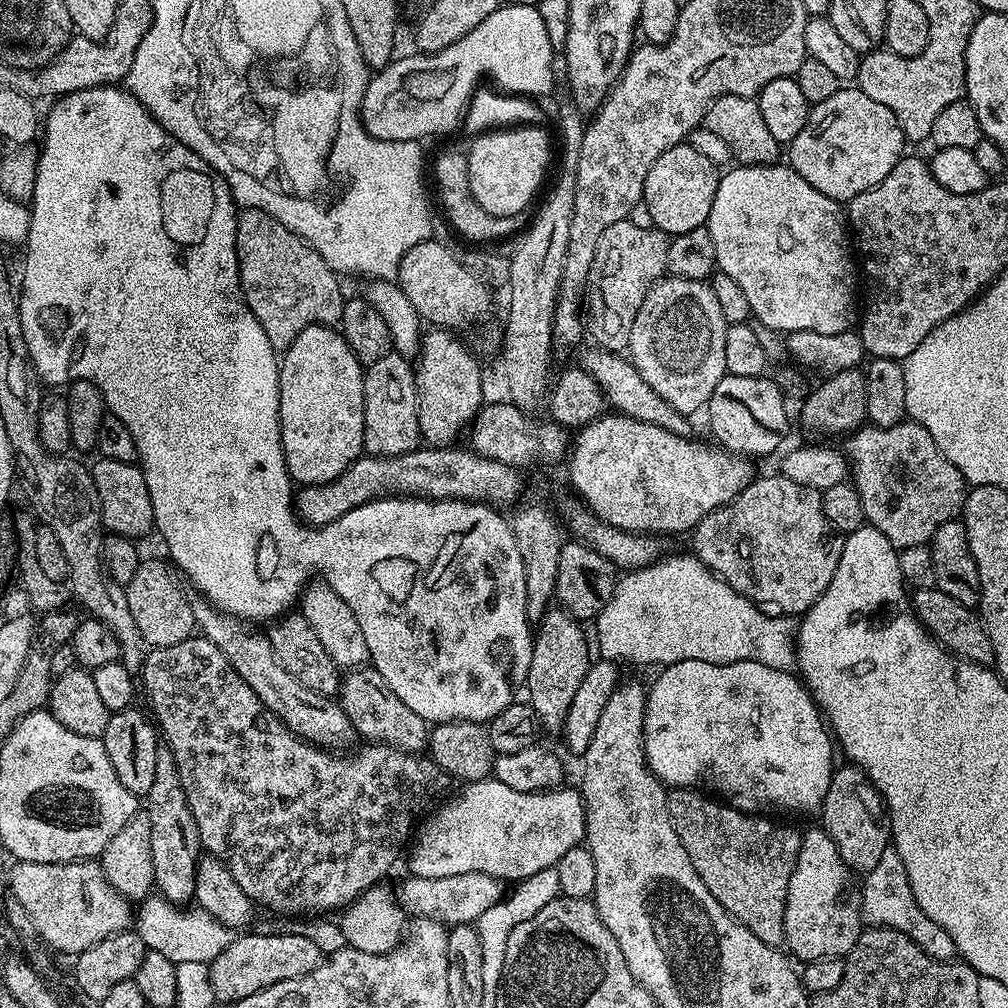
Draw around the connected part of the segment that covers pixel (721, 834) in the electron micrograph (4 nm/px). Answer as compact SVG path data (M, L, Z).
M691 788L671 789L668 792L668 809L674 830L686 854L690 854L694 870L698 870L698 878L706 882L706 890L714 894L721 909L746 926L750 934L758 934L762 942L773 946L783 945L786 890L790 890L790 874L794 874L794 866L798 862L801 833L792 828L783 828L780 824L771 824L767 815L745 814L733 808L731 803L721 802L703 791Z

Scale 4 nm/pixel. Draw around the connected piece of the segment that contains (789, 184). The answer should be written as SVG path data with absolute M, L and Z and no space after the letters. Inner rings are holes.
M784 162L746 164L735 167L729 167L727 169L729 172L725 171L721 175L718 190L714 194L714 206L710 210L706 225L710 238L714 238L717 269L730 274L730 278L734 278L734 282L738 282L738 286L742 286L743 292L746 293L746 302L750 302L750 310L757 325L765 324L770 331L781 332L781 334L801 332L802 330L810 330L818 334L842 334L849 331L854 324L854 316L852 320L852 287L855 284L857 287L858 284L858 264L854 259L854 248L850 243L850 228L846 223L846 212L841 201L826 198L826 194L822 194L822 190L814 190L814 186L810 186L810 182L806 182L806 178L802 178Z

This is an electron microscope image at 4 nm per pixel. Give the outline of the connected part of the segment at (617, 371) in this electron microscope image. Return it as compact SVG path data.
M592 346L592 349L584 356L582 367L584 371L592 375L594 382L598 382L607 403L611 407L613 404L616 407L613 409L617 413L642 422L657 424L662 426L662 430L670 430L679 436L691 437L693 435L692 424L688 421L691 419L685 413L674 410L674 406L670 406L670 402L666 402L658 394L654 394L654 390L650 390L650 386L646 386L646 378L642 378L642 374L638 374L638 370L632 365L631 359L614 352L606 352L599 346Z

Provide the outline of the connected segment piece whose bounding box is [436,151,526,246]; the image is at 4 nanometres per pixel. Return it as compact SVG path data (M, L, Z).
M463 151L444 152L437 158L436 192L440 195L440 204L444 207L442 216L447 221L448 227L461 241L469 240L467 242L469 245L481 246L480 244L492 244L495 240L504 240L507 236L514 235L513 237L515 237L525 227L526 220L523 215L495 216L482 210L482 206L478 206L478 202L470 190L468 158Z

